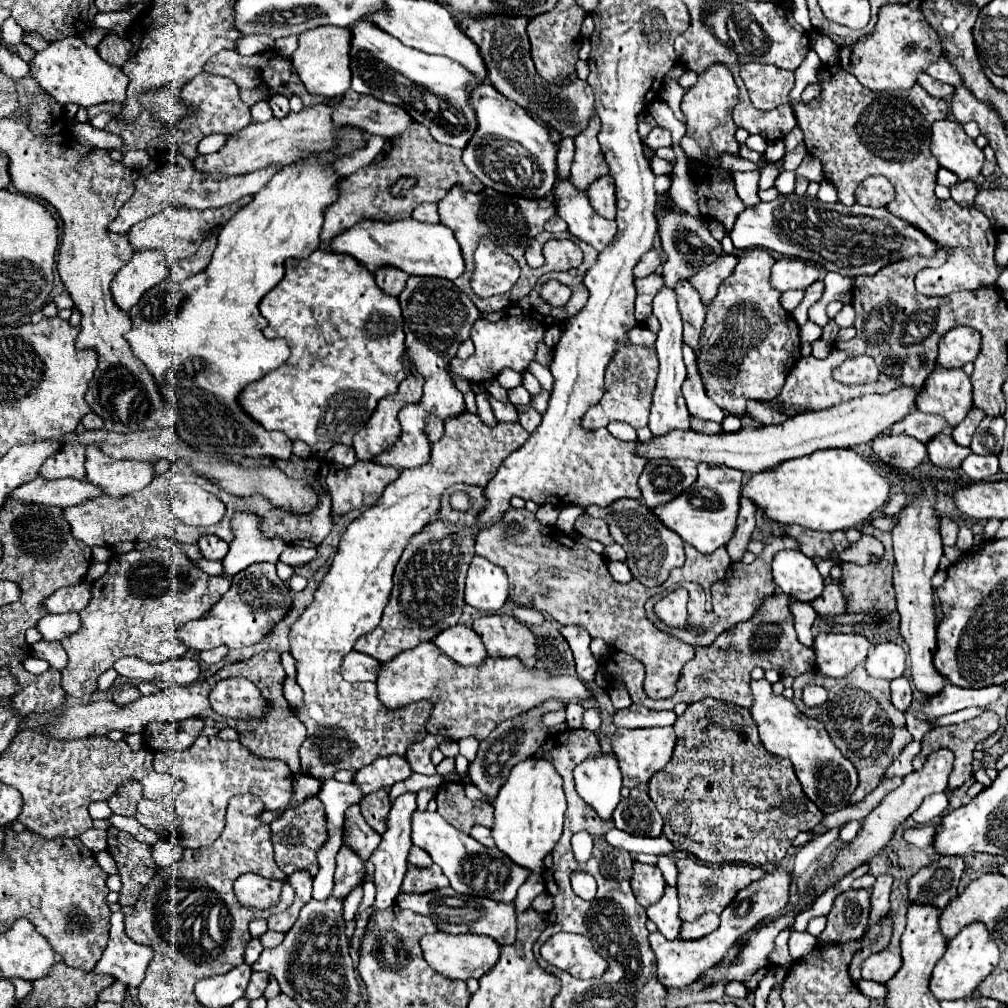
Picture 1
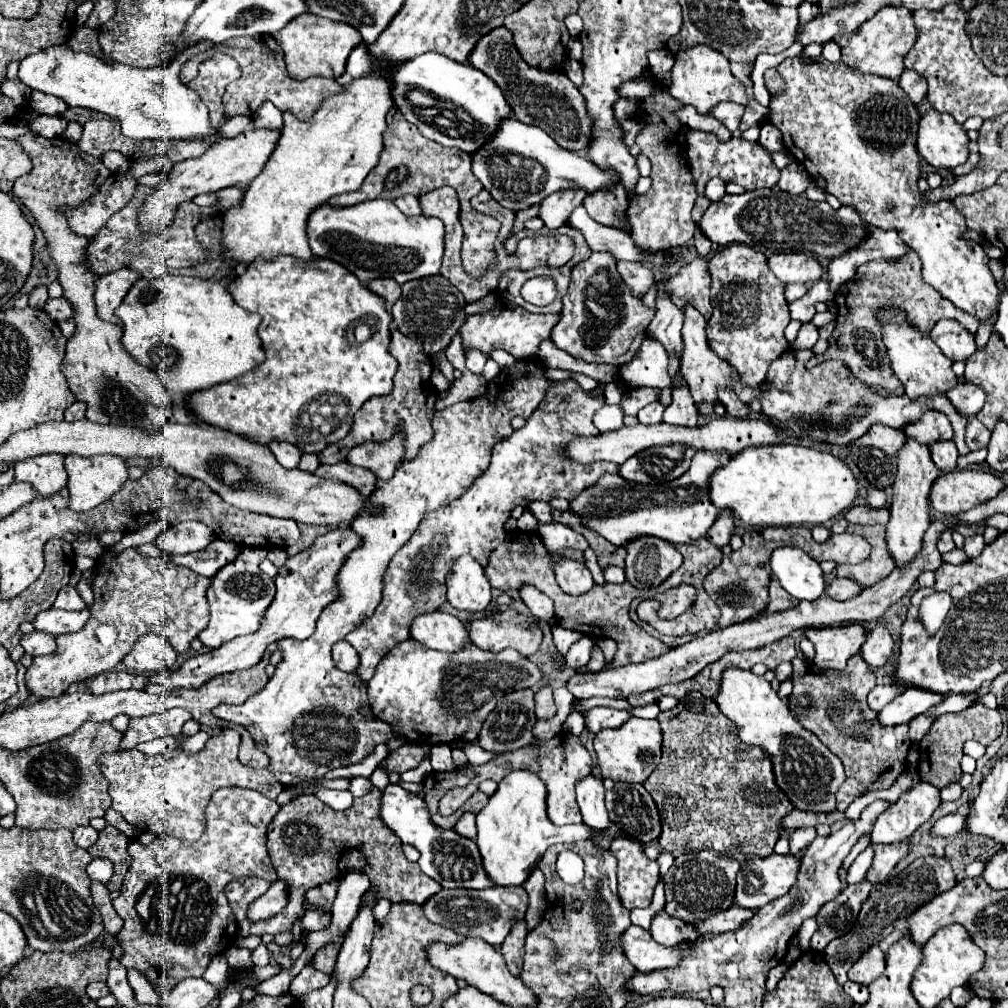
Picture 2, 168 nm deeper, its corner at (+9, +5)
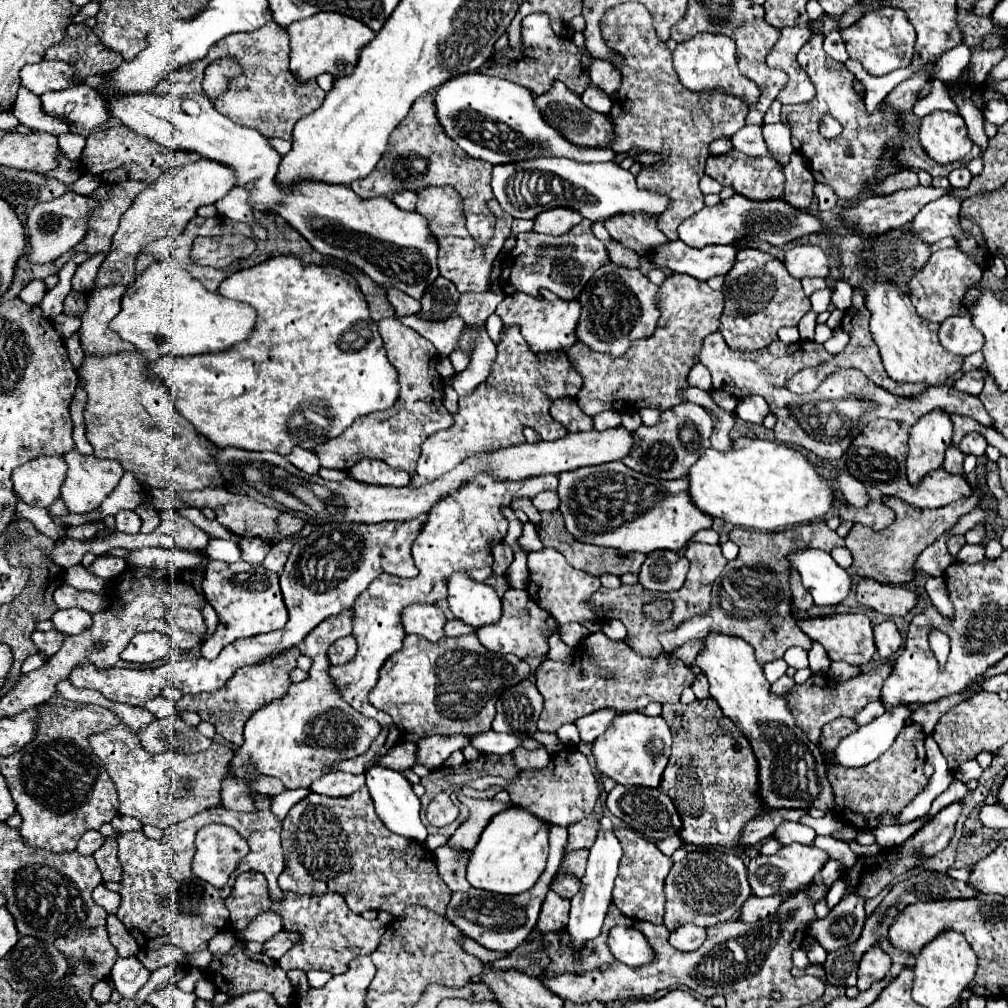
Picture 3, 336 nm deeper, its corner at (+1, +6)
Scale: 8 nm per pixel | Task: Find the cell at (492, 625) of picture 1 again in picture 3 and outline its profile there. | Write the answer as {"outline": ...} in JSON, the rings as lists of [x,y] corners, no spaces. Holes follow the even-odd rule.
{"outline":[[[510,588],[502,596],[502,608],[504,608],[504,614],[496,624],[488,624],[488,626],[476,630],[476,636],[482,642],[482,646],[490,652],[514,654],[518,658],[546,656],[548,654],[546,634],[550,634],[556,626],[556,622],[550,618],[550,614],[544,614],[544,610],[540,610],[540,606],[536,606],[536,602],[532,602],[532,598],[528,598],[526,590],[514,590],[514,588]]]}

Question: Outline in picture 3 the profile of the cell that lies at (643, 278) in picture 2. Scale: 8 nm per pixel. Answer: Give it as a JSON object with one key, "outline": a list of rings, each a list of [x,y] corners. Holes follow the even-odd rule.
{"outline":[[[606,244],[608,256],[616,266],[626,266],[626,268],[638,268],[640,258],[636,258],[636,254],[632,254],[632,250],[620,246],[620,244]]]}

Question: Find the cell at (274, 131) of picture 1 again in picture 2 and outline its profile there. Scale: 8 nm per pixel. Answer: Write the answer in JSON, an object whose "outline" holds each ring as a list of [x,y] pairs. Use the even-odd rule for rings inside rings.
{"outline":[[[252,129],[244,131],[232,139],[220,139],[214,143],[204,155],[188,161],[180,161],[172,167],[168,175],[164,175],[162,185],[150,195],[140,211],[140,225],[146,235],[154,235],[156,231],[164,231],[170,227],[176,207],[184,201],[190,201],[200,193],[214,193],[224,187],[248,187],[248,183],[264,169],[270,153],[278,145],[280,129]]]}

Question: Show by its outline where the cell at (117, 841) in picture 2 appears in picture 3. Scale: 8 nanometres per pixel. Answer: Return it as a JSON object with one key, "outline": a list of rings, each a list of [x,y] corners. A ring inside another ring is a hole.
{"outline":[[[108,838],[102,848],[98,848],[92,856],[98,864],[98,870],[102,872],[102,880],[106,882],[118,882],[120,880],[120,862],[118,862],[118,854],[116,854],[116,838]]]}

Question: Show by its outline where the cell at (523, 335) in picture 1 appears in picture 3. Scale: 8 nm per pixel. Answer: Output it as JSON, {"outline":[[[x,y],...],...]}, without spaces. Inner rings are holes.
{"outline":[[[516,292],[506,296],[506,300],[496,308],[496,314],[502,318],[504,326],[520,326],[526,342],[534,352],[552,352],[552,350],[568,350],[578,342],[576,326],[580,318],[580,302],[578,300],[562,300],[556,294],[548,294],[542,298],[534,298],[530,294]]]}

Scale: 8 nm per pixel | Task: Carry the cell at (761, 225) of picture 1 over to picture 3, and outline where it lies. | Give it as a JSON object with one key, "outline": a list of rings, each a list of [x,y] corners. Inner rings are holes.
{"outline":[[[734,194],[728,200],[712,208],[702,208],[698,214],[684,220],[678,226],[678,238],[690,248],[704,248],[710,244],[734,244],[736,234],[740,230],[744,230],[744,234],[748,234],[754,240],[762,240],[774,246],[786,246],[792,240],[808,236],[812,232],[826,232],[826,226],[818,216],[812,216],[804,210],[792,210],[782,200],[754,202],[740,194]]]}

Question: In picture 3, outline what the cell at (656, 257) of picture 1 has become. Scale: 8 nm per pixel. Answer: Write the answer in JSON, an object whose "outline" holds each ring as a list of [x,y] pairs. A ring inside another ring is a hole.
{"outline":[[[624,2],[608,8],[608,14],[602,16],[600,20],[600,30],[602,38],[608,44],[608,48],[624,58],[624,64],[620,68],[622,74],[622,84],[620,88],[610,94],[612,100],[612,110],[610,110],[610,120],[614,124],[614,140],[610,142],[610,148],[616,154],[662,154],[664,148],[668,150],[668,158],[662,162],[660,168],[652,168],[652,164],[642,164],[642,170],[638,172],[636,180],[640,188],[656,190],[658,194],[668,194],[672,198],[672,210],[668,214],[662,214],[658,218],[658,228],[670,238],[676,240],[676,226],[696,214],[698,210],[704,208],[704,194],[698,188],[700,178],[704,176],[704,164],[708,158],[708,144],[718,140],[718,138],[732,138],[736,130],[740,130],[746,124],[746,114],[748,114],[748,104],[732,94],[726,94],[722,90],[708,90],[708,92],[692,92],[682,82],[676,78],[676,72],[672,68],[672,54],[666,48],[666,44],[656,36],[656,30],[652,26],[652,16],[646,10],[644,4],[640,2]]]}

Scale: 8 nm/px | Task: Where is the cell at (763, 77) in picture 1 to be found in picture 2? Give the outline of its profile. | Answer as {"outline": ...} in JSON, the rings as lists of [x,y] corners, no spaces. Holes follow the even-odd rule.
{"outline":[[[824,57],[784,59],[776,71],[784,79],[786,89],[770,99],[772,123],[782,131],[782,141],[788,153],[804,165],[824,191],[836,195],[840,203],[856,207],[868,223],[880,229],[898,231],[898,235],[920,255],[924,283],[932,285],[942,297],[980,321],[990,317],[998,309],[998,287],[988,267],[990,257],[980,243],[962,237],[962,233],[968,231],[966,219],[952,201],[942,199],[930,203],[918,189],[918,179],[922,177],[922,159],[916,149],[920,115],[902,87],[896,81],[864,75],[844,63],[832,65]]]}

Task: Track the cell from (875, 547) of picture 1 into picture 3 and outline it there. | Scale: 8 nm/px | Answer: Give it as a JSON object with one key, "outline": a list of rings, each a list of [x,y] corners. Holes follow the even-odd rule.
{"outline":[[[826,522],[800,524],[796,528],[788,528],[784,532],[756,532],[734,528],[728,532],[730,540],[738,544],[740,552],[734,560],[730,560],[720,574],[720,578],[712,584],[712,606],[706,616],[700,616],[694,622],[684,622],[684,628],[674,628],[666,636],[662,634],[662,642],[666,648],[678,648],[682,642],[694,640],[690,626],[698,626],[698,634],[706,634],[708,630],[718,630],[722,634],[740,636],[750,642],[756,650],[758,664],[766,664],[770,660],[782,658],[790,646],[800,646],[810,650],[812,640],[796,626],[796,618],[792,612],[792,590],[790,590],[790,562],[788,554],[818,548],[824,552],[832,552],[836,546],[844,546],[844,538],[826,526]],[[834,538],[834,544],[832,544]],[[704,620],[704,622],[702,622]],[[688,624],[688,626],[686,626]],[[684,632],[684,636],[682,636]]]}

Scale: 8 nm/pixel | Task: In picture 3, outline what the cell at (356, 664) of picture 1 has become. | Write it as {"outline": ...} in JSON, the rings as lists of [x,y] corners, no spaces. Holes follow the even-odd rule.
{"outline":[[[344,636],[344,638],[336,640],[336,642],[328,648],[328,660],[330,660],[330,664],[348,662],[354,654],[356,654],[356,640],[354,640],[352,636]]]}

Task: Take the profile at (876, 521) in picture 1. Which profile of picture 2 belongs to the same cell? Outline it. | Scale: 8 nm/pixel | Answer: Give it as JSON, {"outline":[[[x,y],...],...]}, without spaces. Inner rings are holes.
{"outline":[[[868,505],[864,507],[852,507],[844,513],[848,523],[860,523],[860,525],[874,525],[874,523],[888,523],[888,509],[872,509]]]}

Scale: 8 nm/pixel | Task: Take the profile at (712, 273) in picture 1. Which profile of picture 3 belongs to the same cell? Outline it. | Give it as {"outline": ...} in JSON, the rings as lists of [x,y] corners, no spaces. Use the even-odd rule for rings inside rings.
{"outline":[[[670,274],[656,292],[656,304],[660,318],[654,334],[632,342],[624,356],[614,358],[610,354],[594,352],[584,342],[576,342],[568,348],[568,352],[574,354],[586,352],[588,358],[588,384],[580,390],[580,408],[588,416],[596,416],[606,410],[624,414],[638,408],[654,408],[664,412],[682,402],[680,390],[690,386],[688,372],[698,360],[702,342],[720,326],[724,296],[722,292],[688,278],[686,274]]]}

